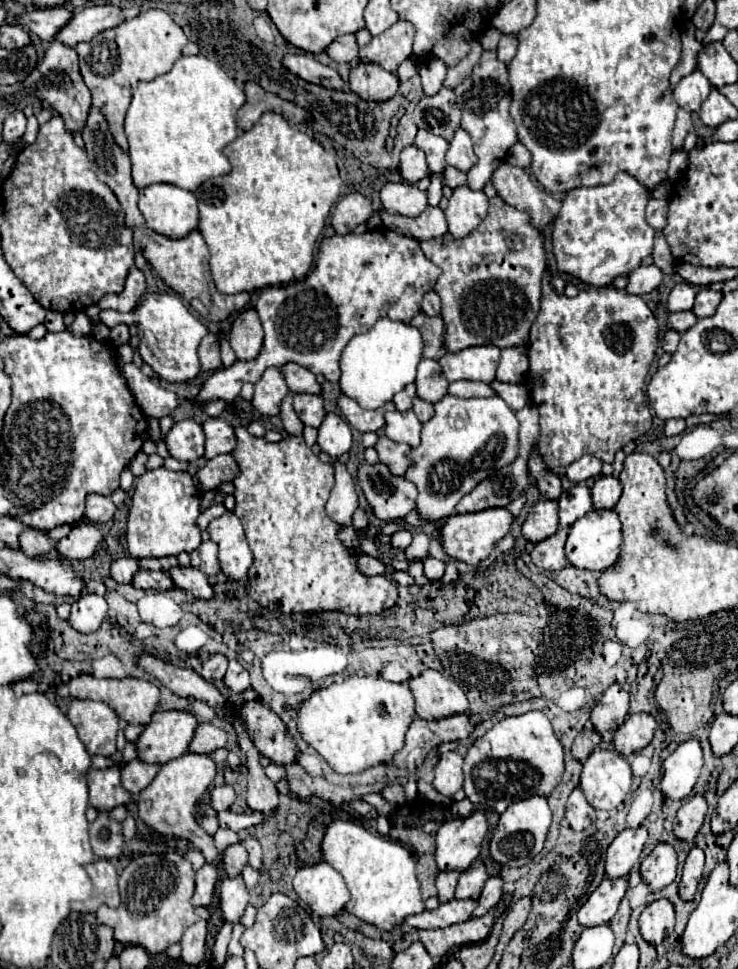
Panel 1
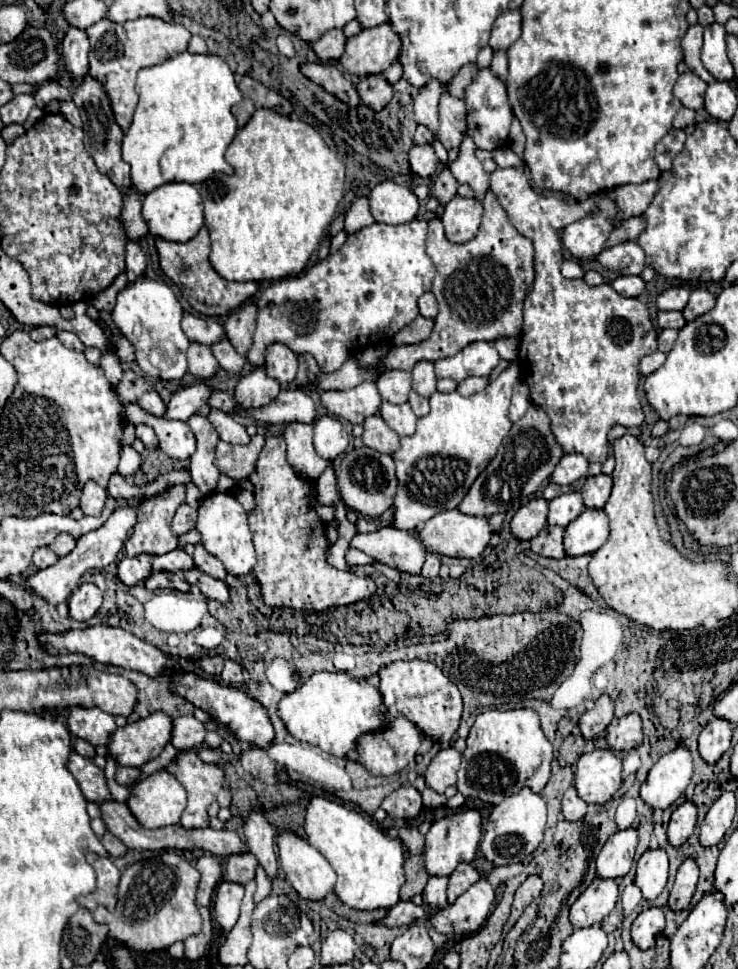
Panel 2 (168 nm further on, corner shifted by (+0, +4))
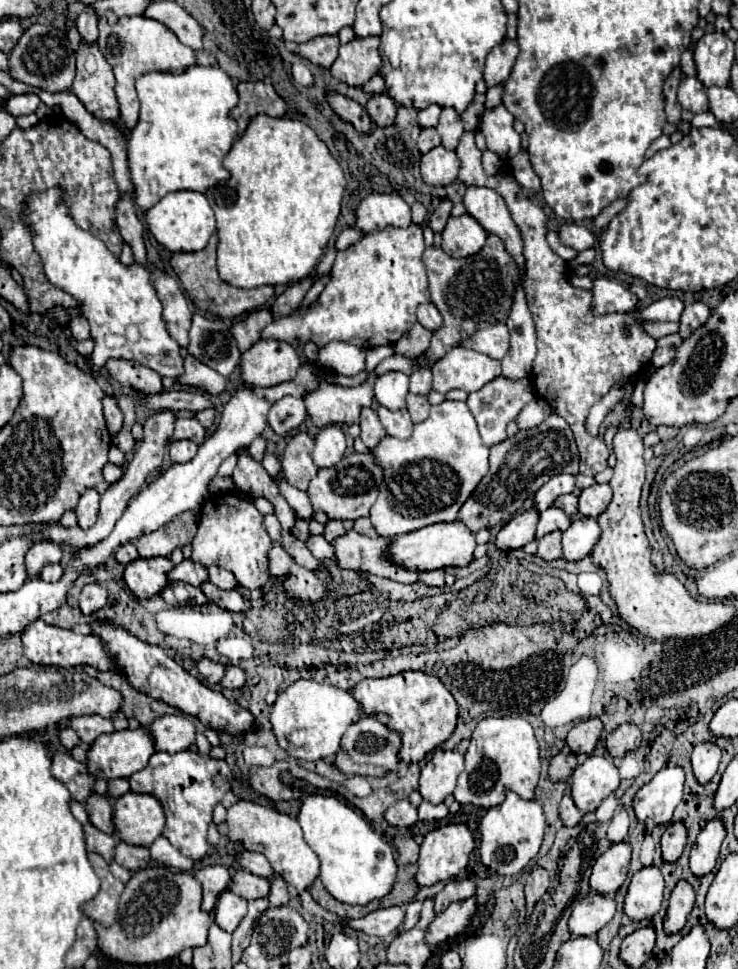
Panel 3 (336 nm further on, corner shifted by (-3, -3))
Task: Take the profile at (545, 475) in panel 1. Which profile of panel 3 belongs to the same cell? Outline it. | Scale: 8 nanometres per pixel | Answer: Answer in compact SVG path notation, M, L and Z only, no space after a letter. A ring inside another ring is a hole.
M564 494L564 496L560 496L554 502L554 506L560 508L560 510L564 510L570 518L578 516L578 498L576 498L576 494Z

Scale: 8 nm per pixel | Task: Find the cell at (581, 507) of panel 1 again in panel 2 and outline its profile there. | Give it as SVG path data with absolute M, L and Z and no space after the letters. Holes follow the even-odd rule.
M571 491L571 493L563 493L557 499L549 501L549 523L551 525L561 525L567 527L575 517L581 515L581 511L585 509L583 505L583 495L579 491Z

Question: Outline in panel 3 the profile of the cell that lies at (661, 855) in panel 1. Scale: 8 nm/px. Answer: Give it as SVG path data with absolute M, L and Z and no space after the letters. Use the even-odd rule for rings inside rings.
M656 866L642 868L630 880L626 898L624 898L624 914L634 920L650 920L662 904L664 878Z

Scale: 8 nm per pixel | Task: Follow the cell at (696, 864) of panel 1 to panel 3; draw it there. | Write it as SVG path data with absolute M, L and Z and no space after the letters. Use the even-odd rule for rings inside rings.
M678 882L676 888L670 894L668 900L668 910L666 910L666 918L664 918L664 932L666 934L676 934L684 928L688 914L692 912L694 906L694 888L690 882Z

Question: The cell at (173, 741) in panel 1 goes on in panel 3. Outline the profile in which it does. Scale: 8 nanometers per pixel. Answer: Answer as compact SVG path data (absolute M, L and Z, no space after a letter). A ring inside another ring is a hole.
M122 730L112 734L98 736L86 752L86 768L94 778L112 780L112 778L130 778L134 772L142 770L148 764L148 758L154 754L154 740L148 730Z

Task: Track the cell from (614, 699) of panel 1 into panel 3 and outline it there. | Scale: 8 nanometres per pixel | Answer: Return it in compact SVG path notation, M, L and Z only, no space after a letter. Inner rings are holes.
M590 718L584 722L578 722L566 736L566 744L570 748L572 754L592 754L596 744L598 744L598 736L602 734L602 722L598 718Z

